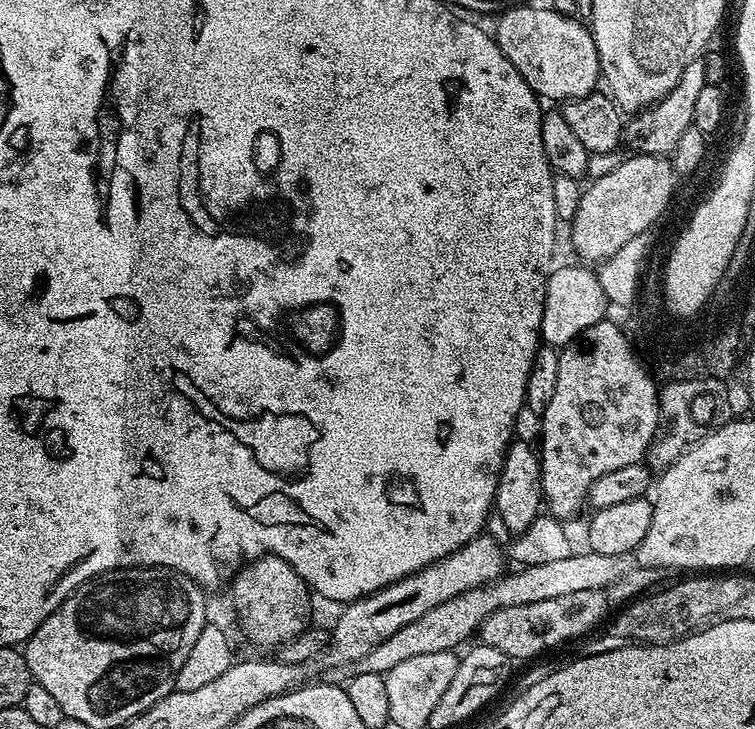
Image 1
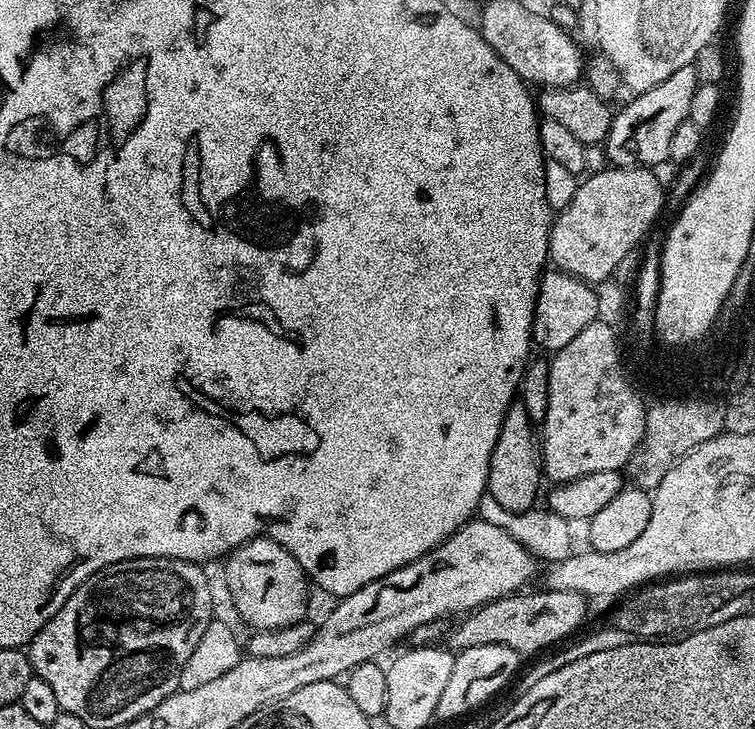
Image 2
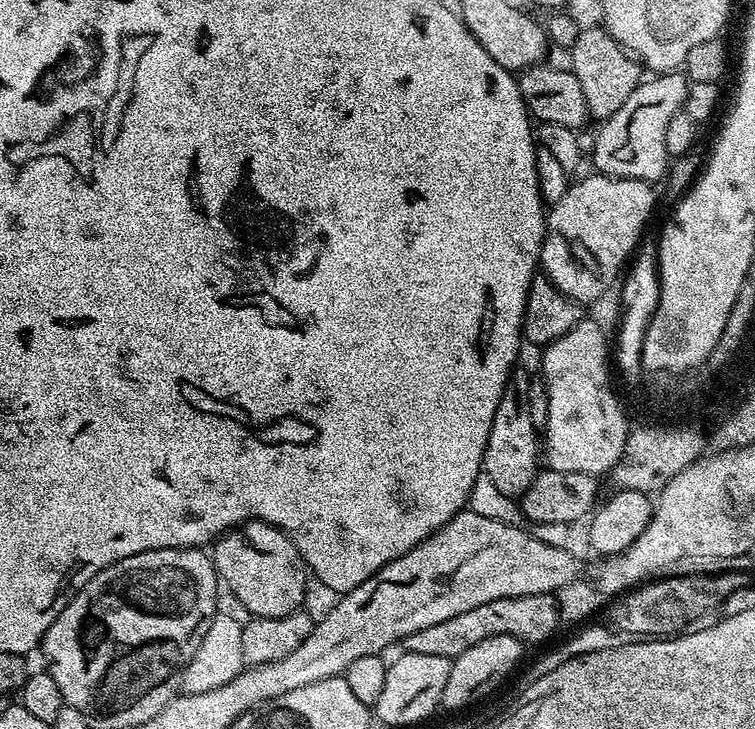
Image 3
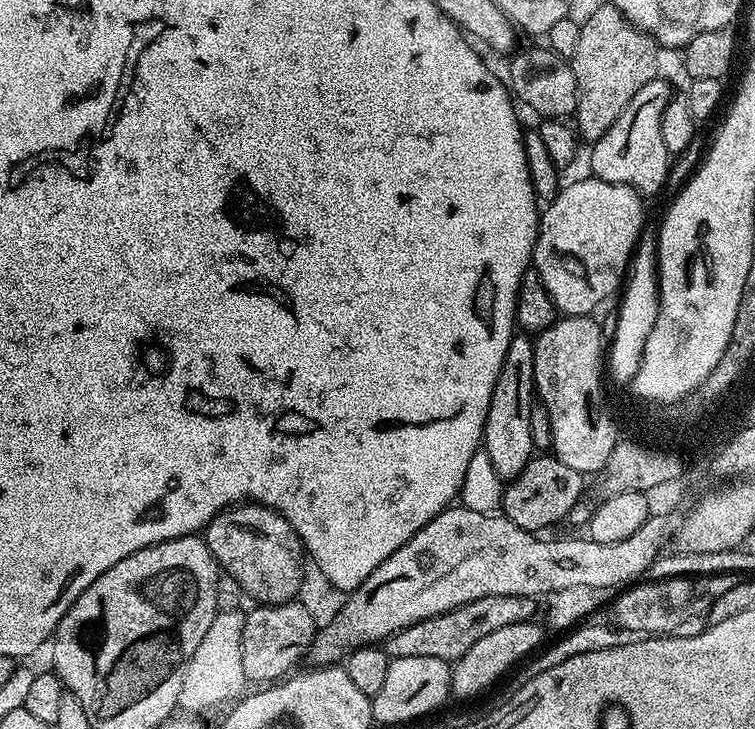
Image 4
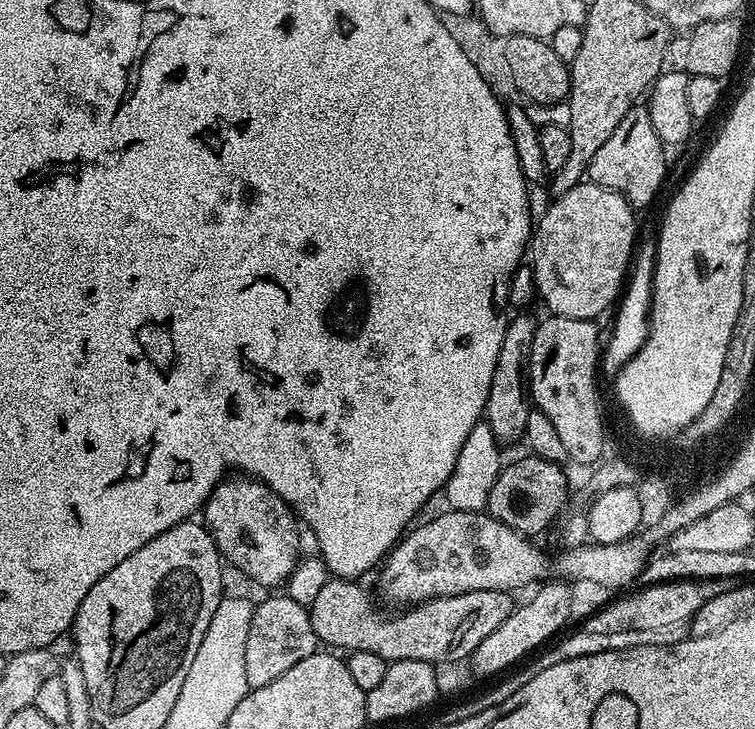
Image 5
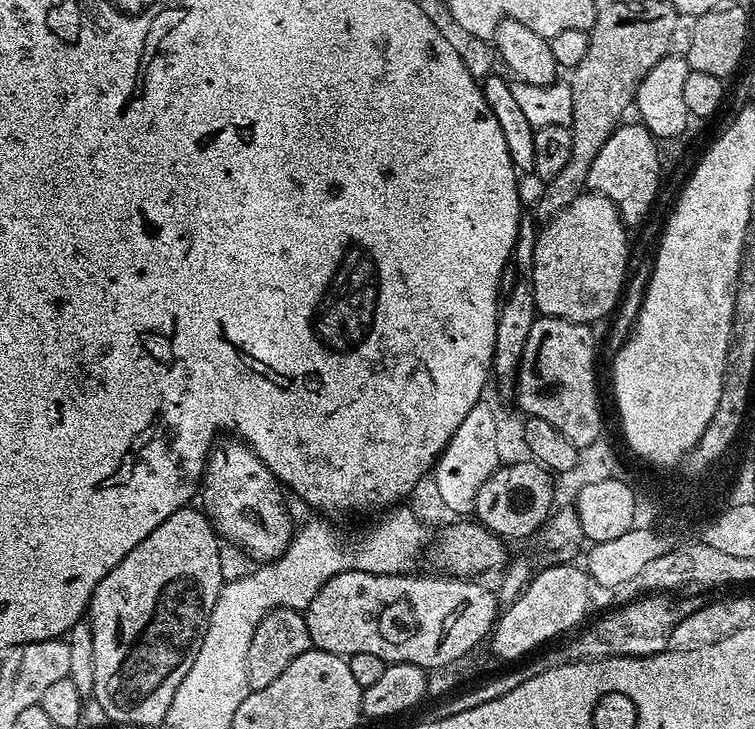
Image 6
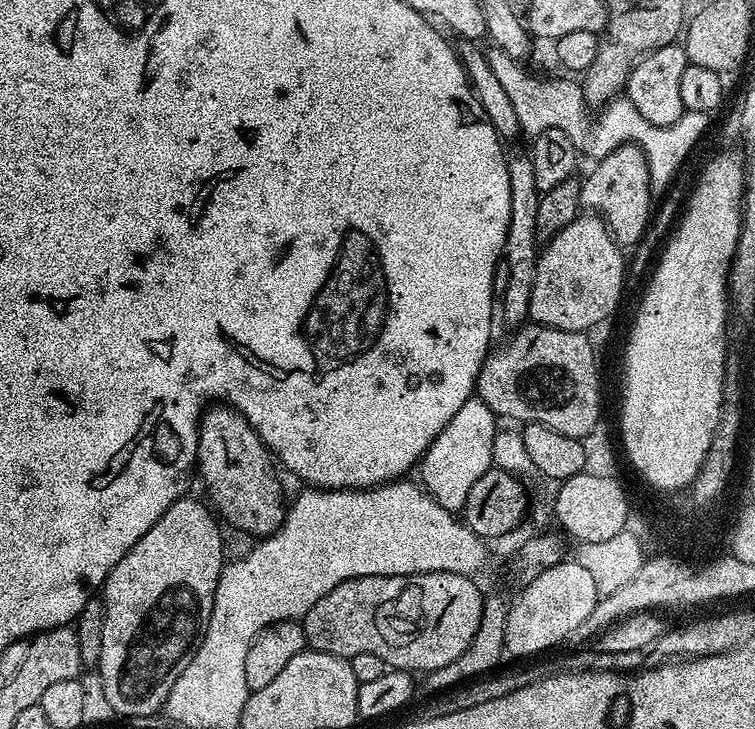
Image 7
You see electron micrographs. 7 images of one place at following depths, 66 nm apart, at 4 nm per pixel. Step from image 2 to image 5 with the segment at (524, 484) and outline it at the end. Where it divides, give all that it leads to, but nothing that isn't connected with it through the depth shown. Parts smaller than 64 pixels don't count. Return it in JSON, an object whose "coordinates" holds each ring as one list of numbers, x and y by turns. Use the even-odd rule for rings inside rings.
{"coordinates":[[516,314,509,319,506,334,502,334,502,346,498,350,498,362,494,362,494,378,490,382,490,394,484,407,486,423,492,427,497,440,519,441,524,434,526,418,530,411,528,394,528,363,530,346,534,346,534,334,538,323,532,314]]}

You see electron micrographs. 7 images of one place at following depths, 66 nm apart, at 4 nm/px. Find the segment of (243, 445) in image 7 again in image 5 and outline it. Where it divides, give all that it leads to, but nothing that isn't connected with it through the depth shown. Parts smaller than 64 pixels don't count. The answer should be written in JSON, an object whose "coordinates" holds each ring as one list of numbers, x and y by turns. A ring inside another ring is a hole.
{"coordinates":[[243,474,225,478,208,495,202,509,202,520,212,533,216,549,225,561,241,568,264,590,276,590,292,579,300,556,300,528,297,517,288,503,261,480],[231,478,233,480,231,480],[204,516,204,517,203,517],[297,524,297,525,296,525],[300,527,300,528,299,528],[300,556,300,557,299,557]]}

